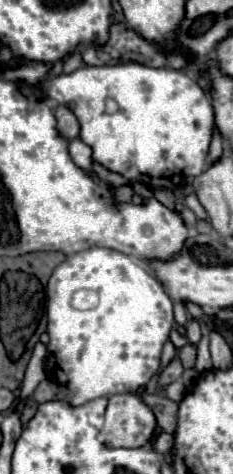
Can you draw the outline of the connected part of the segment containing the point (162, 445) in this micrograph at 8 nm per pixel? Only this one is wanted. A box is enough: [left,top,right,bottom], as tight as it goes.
[155,434,173,454]

